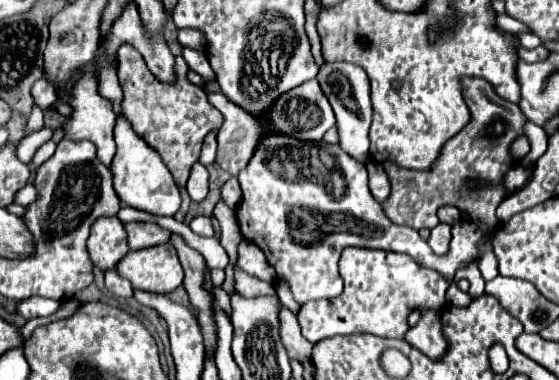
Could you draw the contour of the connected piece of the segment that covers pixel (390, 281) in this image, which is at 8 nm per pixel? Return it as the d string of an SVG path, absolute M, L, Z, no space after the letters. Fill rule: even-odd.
M348 246L338 262L344 292L332 300L308 302L298 312L302 336L312 344L338 334L368 332L382 338L404 338L410 330L408 316L416 308L442 310L446 306L448 282L434 270L416 264L406 254L386 250L364 250Z

